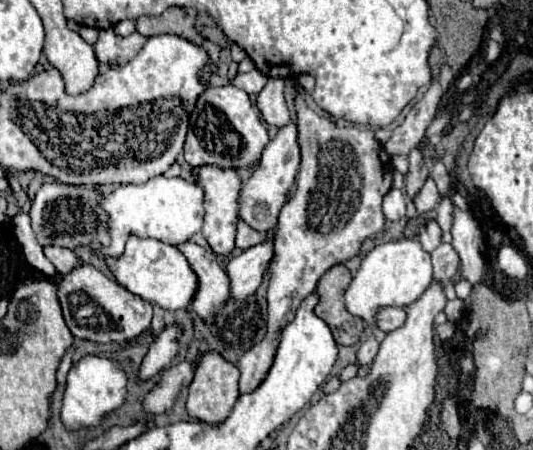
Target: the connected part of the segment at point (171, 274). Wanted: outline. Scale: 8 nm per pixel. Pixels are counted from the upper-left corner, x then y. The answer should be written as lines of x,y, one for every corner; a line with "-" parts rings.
129,235
125,251
119,257
109,257
93,251
99,259
103,259
109,267
109,271
115,275
117,283
129,289
131,293
143,297
149,303
157,303
163,309
181,309
187,307
195,289
197,289
197,277
193,275
193,269
189,267
185,255
175,249
173,245
167,245
159,239
143,239
137,235

